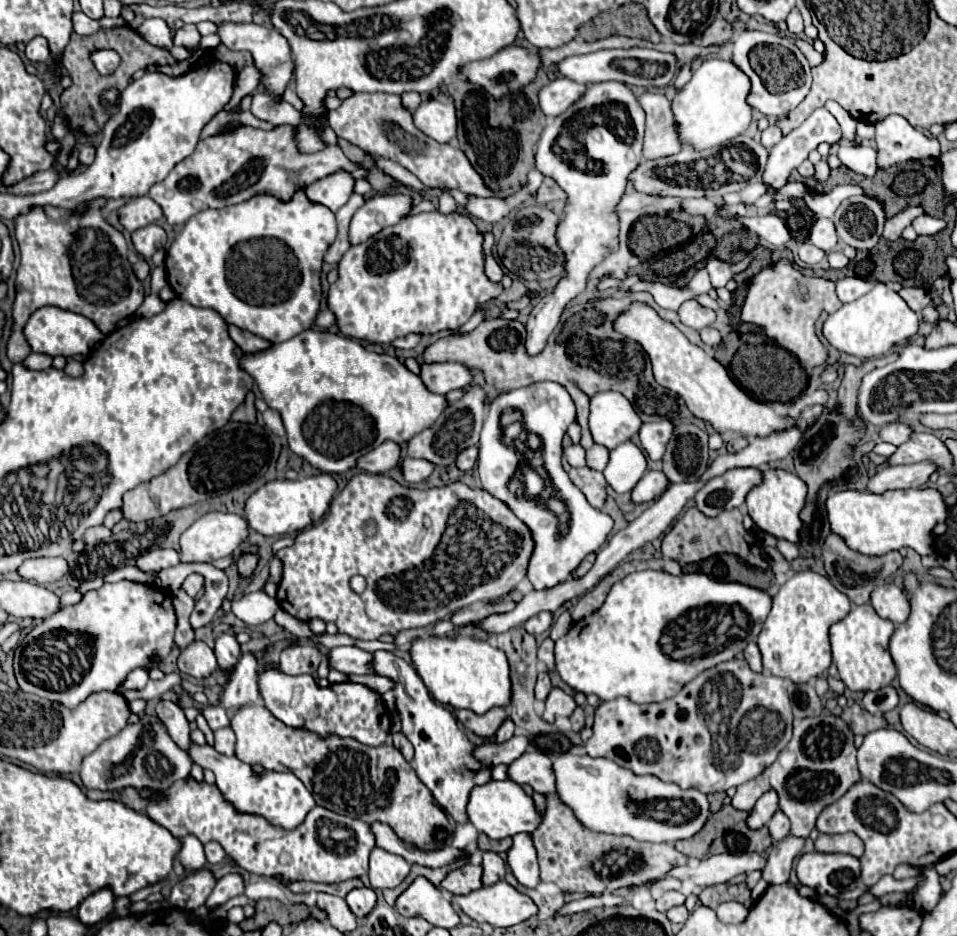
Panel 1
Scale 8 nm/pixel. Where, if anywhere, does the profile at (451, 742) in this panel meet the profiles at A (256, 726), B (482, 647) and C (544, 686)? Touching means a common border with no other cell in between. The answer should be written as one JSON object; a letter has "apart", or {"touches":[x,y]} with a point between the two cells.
{"A":{"touches":[431,794]},"B":{"touches":[429,691]},"C":"apart"}

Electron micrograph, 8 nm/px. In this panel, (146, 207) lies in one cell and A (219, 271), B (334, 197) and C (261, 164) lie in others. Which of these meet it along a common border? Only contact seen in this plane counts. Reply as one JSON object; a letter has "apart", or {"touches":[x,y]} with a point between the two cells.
{"A":"apart","B":"apart","C":{"touches":[157,204]}}

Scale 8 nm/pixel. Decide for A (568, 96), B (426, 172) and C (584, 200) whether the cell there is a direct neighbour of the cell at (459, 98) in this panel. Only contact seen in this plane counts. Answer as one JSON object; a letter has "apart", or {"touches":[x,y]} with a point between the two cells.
{"A":{"touches":[538,100]},"B":{"touches":[475,168]},"C":{"touches":[537,143]}}

